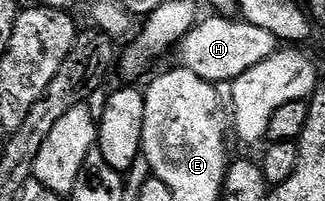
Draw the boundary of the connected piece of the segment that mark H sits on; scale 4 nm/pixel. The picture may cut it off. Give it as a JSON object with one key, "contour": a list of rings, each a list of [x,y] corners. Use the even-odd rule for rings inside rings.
{"contour":[[[232,16],[211,17],[205,22],[204,19],[197,21],[192,31],[184,35],[184,39],[178,43],[179,65],[183,69],[194,72],[213,84],[231,84],[238,76],[242,76],[242,72],[254,68],[254,64],[262,64],[262,60],[276,53],[278,39],[266,32],[266,28],[258,28]]]}

